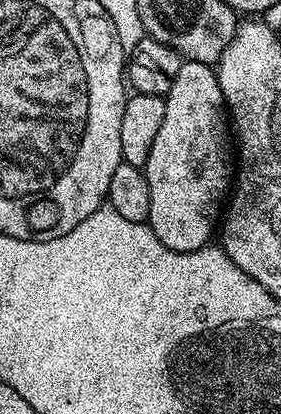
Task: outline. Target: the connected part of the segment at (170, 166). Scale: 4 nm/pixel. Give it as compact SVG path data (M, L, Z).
M183 60L165 98L164 124L156 134L156 143L152 143L152 155L148 155L144 170L148 187L152 191L148 224L160 243L164 243L164 247L177 253L191 253L211 244L213 237L210 236L213 233L215 236L216 226L220 221L220 206L227 200L228 190L232 185L232 133L223 109L218 74L211 66L199 61Z

